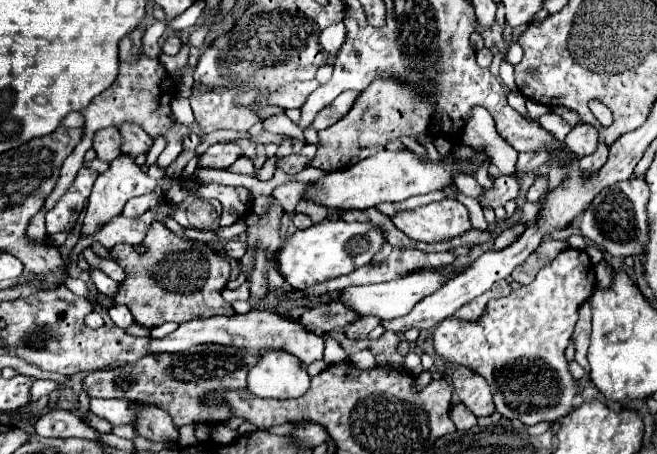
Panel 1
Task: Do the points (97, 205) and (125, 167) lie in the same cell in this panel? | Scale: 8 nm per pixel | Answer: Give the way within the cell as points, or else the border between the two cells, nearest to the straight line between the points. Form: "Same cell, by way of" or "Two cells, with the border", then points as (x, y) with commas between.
Same cell, by way of (110, 194)

